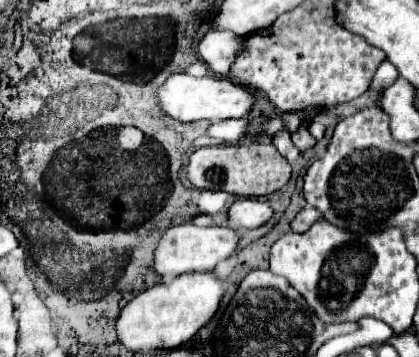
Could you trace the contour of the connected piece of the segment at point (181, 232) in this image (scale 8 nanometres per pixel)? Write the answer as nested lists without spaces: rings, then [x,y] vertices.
[[[194,224],[172,226],[166,230],[160,244],[156,246],[154,270],[164,280],[176,278],[178,274],[184,274],[184,272],[210,272],[216,268],[216,264],[220,260],[228,258],[236,250],[238,242],[240,242],[240,234],[236,230],[224,228],[224,226],[210,226],[210,228],[202,228],[202,226],[194,226]]]

